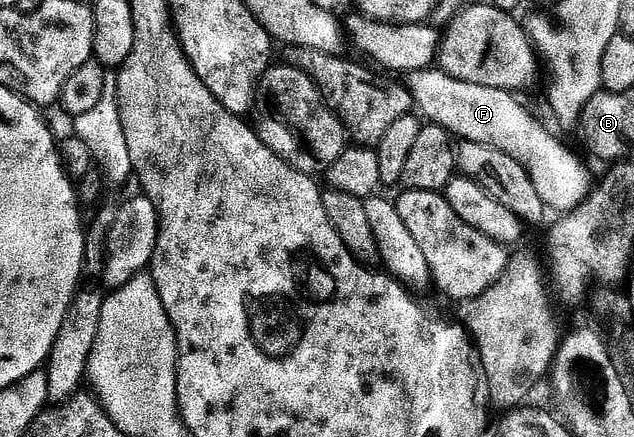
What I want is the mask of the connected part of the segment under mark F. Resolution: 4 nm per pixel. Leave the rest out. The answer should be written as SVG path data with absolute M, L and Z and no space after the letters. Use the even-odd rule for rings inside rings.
M430 67L420 71L410 72L405 79L405 86L411 94L414 106L428 118L426 119L434 126L445 128L458 140L474 141L477 144L489 145L490 148L500 149L503 153L513 157L513 160L528 171L533 185L544 208L551 207L555 213L570 213L580 204L587 200L587 196L593 190L591 175L587 172L587 167L562 143L559 139L554 139L521 104L516 96L507 90L497 89L495 86L473 85L472 82L463 82L460 79L449 77L444 71L437 67Z

